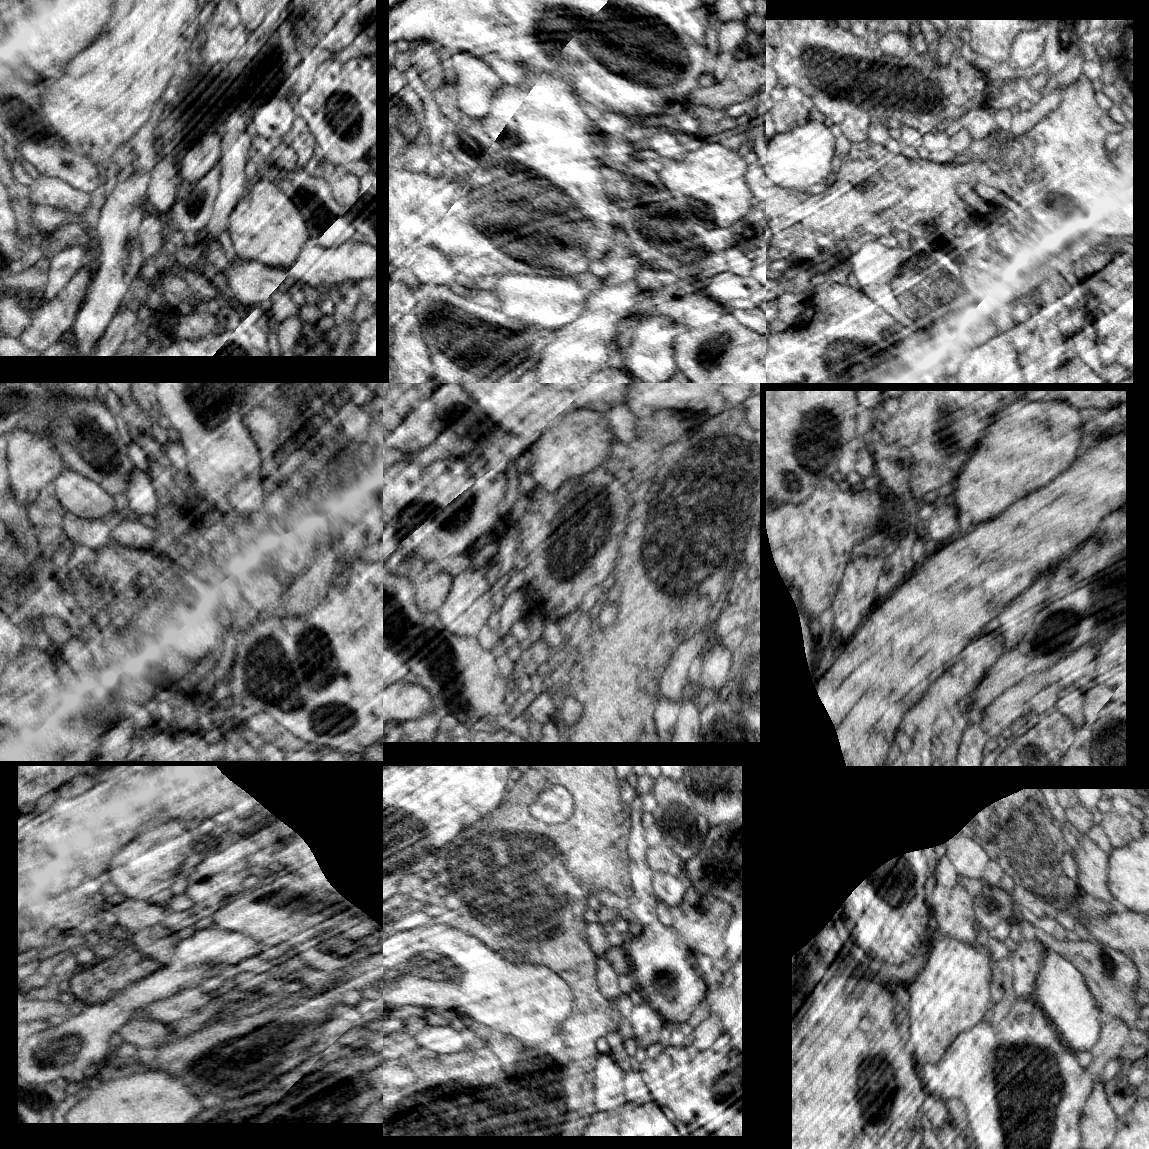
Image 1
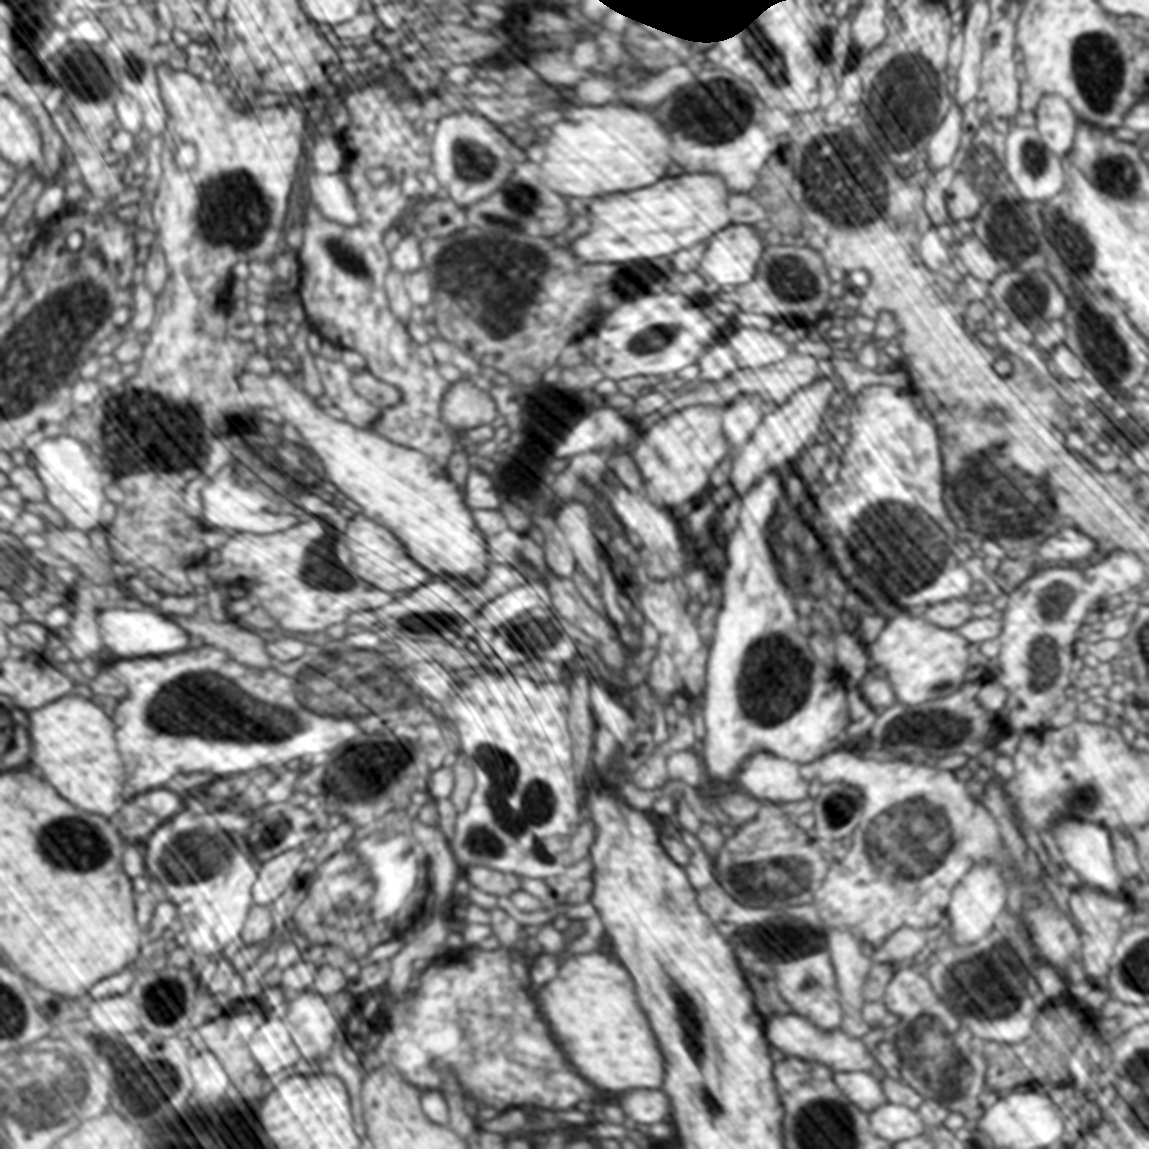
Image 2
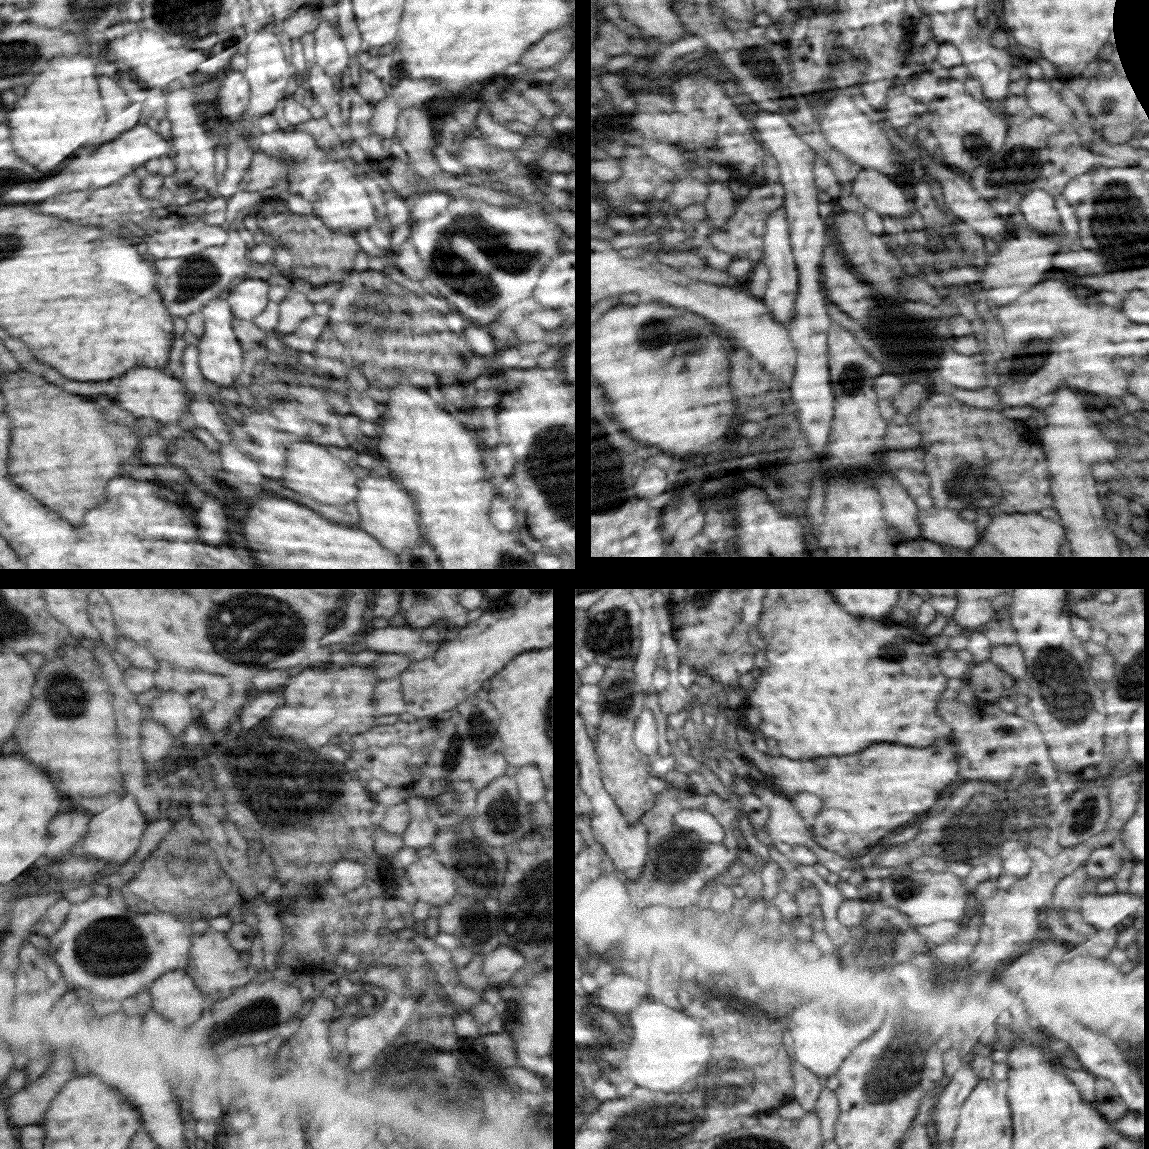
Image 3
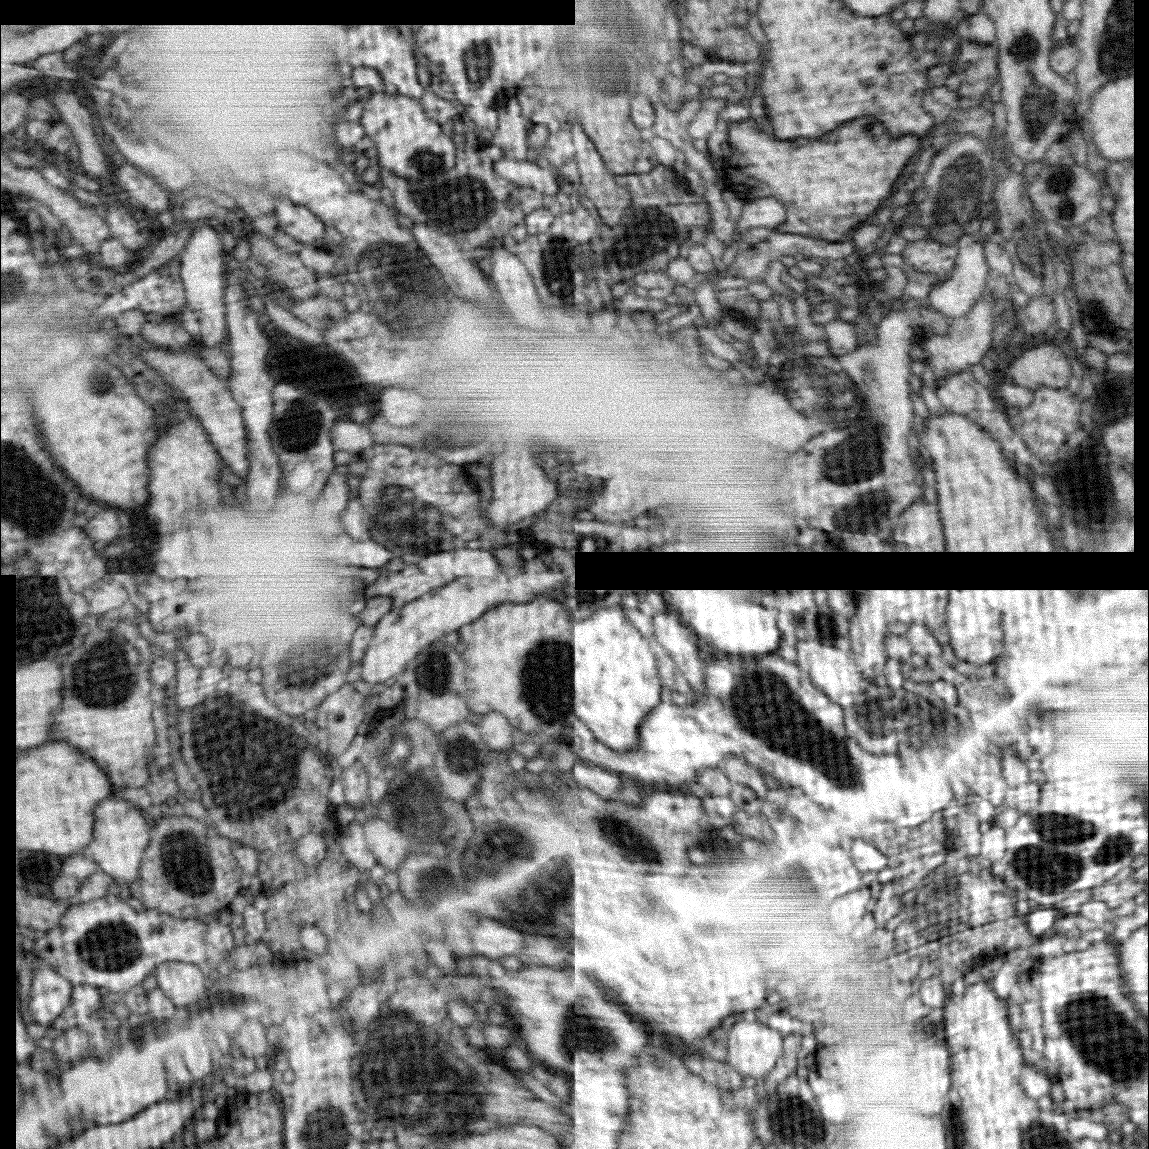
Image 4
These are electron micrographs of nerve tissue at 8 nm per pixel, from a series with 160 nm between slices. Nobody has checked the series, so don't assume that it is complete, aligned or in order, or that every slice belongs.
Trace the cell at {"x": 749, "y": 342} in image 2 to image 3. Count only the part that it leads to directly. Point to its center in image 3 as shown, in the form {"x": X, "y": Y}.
{"x": 175, "y": 994}

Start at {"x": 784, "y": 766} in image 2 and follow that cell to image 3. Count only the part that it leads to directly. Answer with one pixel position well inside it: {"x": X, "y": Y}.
{"x": 876, "y": 191}

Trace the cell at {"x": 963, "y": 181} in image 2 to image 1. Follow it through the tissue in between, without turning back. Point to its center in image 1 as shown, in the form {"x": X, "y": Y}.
{"x": 716, "y": 667}

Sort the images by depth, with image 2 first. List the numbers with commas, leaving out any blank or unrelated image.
2, 1, 4, 3

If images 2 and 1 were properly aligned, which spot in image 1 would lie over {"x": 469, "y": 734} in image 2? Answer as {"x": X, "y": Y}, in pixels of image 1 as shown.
{"x": 327, "y": 616}

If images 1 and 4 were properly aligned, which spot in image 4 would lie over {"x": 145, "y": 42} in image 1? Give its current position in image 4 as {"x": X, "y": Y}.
{"x": 982, "y": 492}

